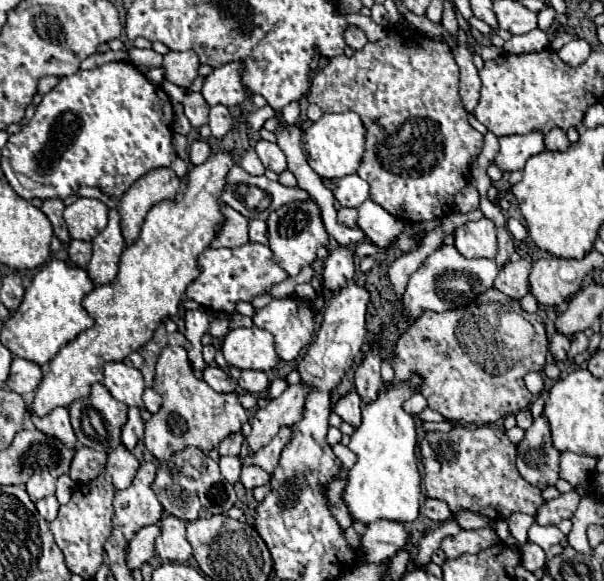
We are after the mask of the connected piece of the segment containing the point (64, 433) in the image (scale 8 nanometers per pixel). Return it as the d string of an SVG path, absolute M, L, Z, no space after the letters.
M57 408L57 410L49 412L49 414L43 416L43 418L31 414L31 420L33 420L33 424L35 424L37 430L41 430L41 432L47 434L47 436L57 438L57 440L63 442L69 450L75 450L77 438L75 438L75 432L73 432L73 428L71 428L71 422L69 422L69 412L67 412L67 408Z

